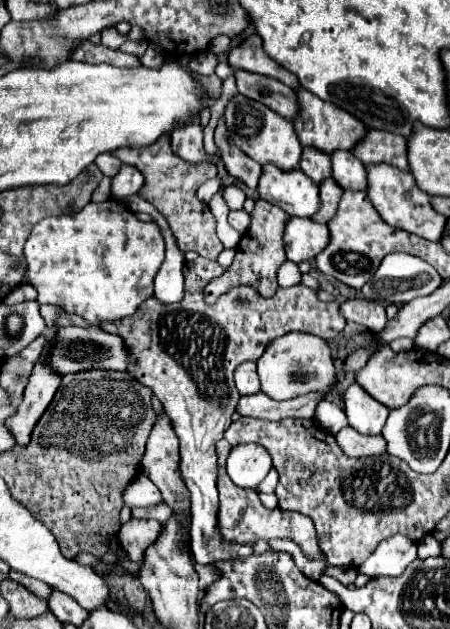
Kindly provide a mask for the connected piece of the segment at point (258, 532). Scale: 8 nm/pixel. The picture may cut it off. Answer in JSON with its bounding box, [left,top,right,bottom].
[217,440,325,560]

